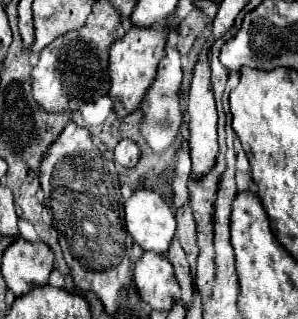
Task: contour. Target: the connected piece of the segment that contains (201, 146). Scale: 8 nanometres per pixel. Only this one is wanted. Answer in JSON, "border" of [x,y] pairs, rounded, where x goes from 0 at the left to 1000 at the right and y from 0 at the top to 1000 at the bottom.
{"border":[[[691,147],[664,185],[664,204],[651,216],[651,248],[644,248],[644,273],[631,285],[631,386],[638,386],[638,486],[644,486],[644,536],[638,555],[678,555],[685,542],[698,542],[718,511],[725,511],[725,480],[732,480],[732,423],[725,423],[725,335],[718,335],[718,298],[705,285],[705,210],[698,210],[698,172],[691,172]]]}

